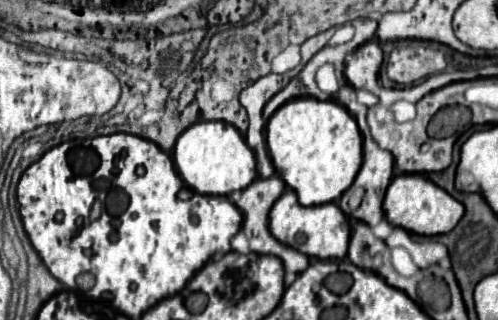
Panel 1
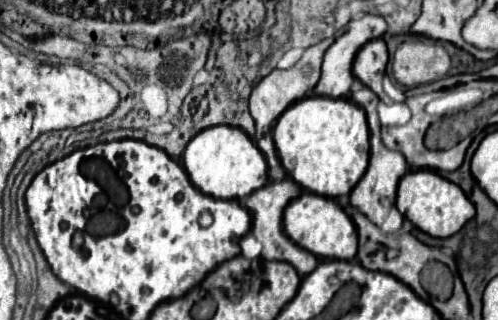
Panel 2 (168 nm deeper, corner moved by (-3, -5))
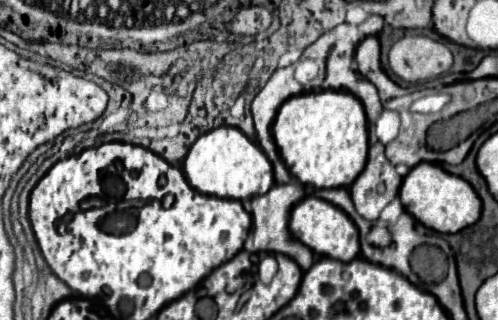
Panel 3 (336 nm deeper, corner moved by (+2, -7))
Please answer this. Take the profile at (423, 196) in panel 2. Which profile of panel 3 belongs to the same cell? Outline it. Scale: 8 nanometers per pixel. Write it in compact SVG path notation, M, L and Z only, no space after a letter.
M420 162L410 170L400 186L400 198L404 208L418 218L424 226L436 232L460 232L466 226L472 226L482 214L482 200L476 190L460 176L448 174L438 164Z

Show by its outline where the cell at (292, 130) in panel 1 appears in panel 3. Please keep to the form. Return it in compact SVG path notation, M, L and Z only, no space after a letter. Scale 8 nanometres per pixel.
M344 90L308 92L288 98L272 126L278 150L290 174L312 188L348 188L364 170L368 124L362 102Z

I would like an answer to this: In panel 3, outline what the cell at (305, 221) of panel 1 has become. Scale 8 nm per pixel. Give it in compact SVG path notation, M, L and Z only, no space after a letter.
M306 196L304 200L300 200L292 210L290 230L302 244L306 244L316 254L330 256L330 258L336 258L340 262L354 260L360 254L358 228L352 222L352 218L344 210L340 210L338 206L334 206L334 204L330 204L330 202L322 200L322 198Z

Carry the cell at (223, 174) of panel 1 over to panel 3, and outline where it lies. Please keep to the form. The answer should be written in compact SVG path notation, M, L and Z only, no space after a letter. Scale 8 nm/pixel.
M220 126L202 134L184 158L184 174L192 188L218 198L246 200L256 194L266 194L274 186L274 172L268 156L234 126Z

